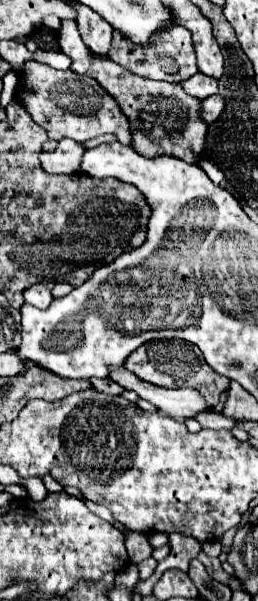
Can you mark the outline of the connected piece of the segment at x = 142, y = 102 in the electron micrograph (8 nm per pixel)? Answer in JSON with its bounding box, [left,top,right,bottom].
[58,19,208,163]

